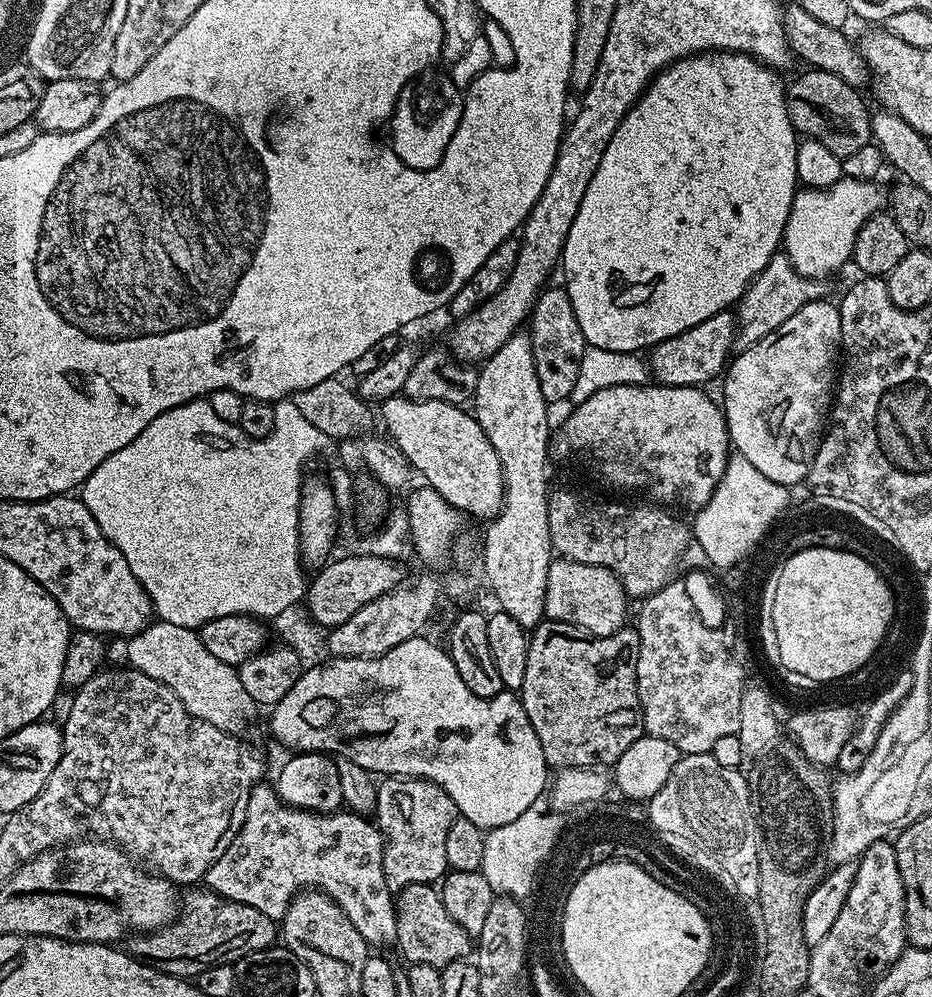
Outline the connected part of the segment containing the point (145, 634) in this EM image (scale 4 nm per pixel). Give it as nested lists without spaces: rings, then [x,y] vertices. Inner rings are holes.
[[[156,620],[137,635],[129,637],[125,644],[127,663],[147,677],[170,686],[190,714],[210,722],[223,732],[232,735],[243,733],[246,722],[256,711],[256,705],[243,687],[239,671],[206,650],[195,629]]]

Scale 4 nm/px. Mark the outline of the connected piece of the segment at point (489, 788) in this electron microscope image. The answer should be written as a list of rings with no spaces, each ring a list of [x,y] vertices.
[[[421,634],[410,638],[402,642],[402,646],[394,646],[394,650],[374,658],[337,657],[317,668],[305,667],[290,694],[271,705],[273,738],[296,752],[304,752],[290,757],[280,777],[274,780],[276,792],[285,804],[325,814],[343,805],[338,768],[331,755],[350,758],[371,774],[381,772],[379,775],[384,778],[434,782],[450,794],[459,815],[485,830],[514,822],[518,814],[526,814],[526,810],[541,799],[543,792],[545,795],[550,784],[550,769],[546,754],[542,754],[542,742],[538,742],[538,734],[534,734],[534,726],[530,726],[530,718],[526,718],[519,695],[505,690],[494,698],[478,698],[478,694],[462,682],[458,666],[454,666],[447,651],[426,637]]]

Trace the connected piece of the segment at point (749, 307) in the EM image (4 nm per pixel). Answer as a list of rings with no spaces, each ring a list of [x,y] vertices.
[[[777,254],[766,262],[766,266],[758,273],[748,285],[743,296],[740,297],[734,308],[736,326],[738,329],[738,344],[741,349],[757,344],[766,334],[778,330],[786,318],[794,318],[802,306],[815,300],[823,300],[829,295],[829,285],[822,280],[811,280],[794,270],[790,258]]]

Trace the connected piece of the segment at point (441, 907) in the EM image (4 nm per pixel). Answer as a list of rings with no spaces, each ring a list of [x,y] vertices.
[[[415,884],[414,886],[406,886],[395,897],[396,902],[396,942],[395,947],[400,948],[400,952],[407,959],[407,963],[418,964],[425,963],[426,966],[434,966],[438,969],[445,968],[450,962],[455,960],[463,960],[473,951],[473,937],[466,934],[466,930],[462,930],[462,926],[458,926],[458,922],[454,922],[454,918],[450,918],[450,913],[446,911],[446,906],[442,902],[439,891],[430,884]]]

